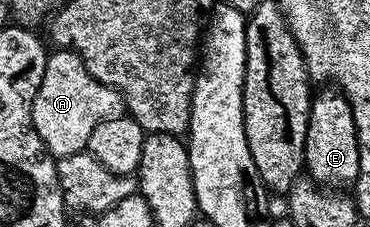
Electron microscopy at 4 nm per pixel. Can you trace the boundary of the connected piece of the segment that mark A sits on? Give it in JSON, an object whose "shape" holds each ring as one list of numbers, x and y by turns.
{"shape":[[56,49,49,54,46,73,42,73,42,85,32,102,32,128,53,157,85,150,90,133,94,133,99,123,125,114,125,111,120,94,90,77,86,65,73,51]]}

